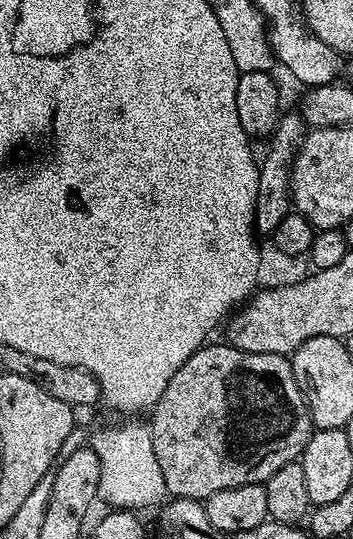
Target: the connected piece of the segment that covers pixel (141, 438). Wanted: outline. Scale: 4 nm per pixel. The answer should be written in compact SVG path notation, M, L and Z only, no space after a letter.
M129 422L126 426L109 426L92 435L91 445L101 465L97 493L109 508L141 512L144 506L157 508L166 501L163 468L159 468L159 460L155 460L153 431L148 425Z

